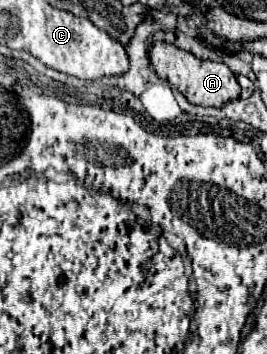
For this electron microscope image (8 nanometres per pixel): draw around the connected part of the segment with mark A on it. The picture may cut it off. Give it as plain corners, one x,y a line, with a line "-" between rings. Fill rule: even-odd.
156,41
152,45
152,49
150,49
150,63
152,63
152,67
154,67
154,71
156,71
156,75
160,79
174,85
194,105
220,107
226,101
238,99
238,95
240,95
240,85
238,85
234,73
224,63
198,59
192,53
188,53
184,49
178,49
178,47
170,45
170,43

